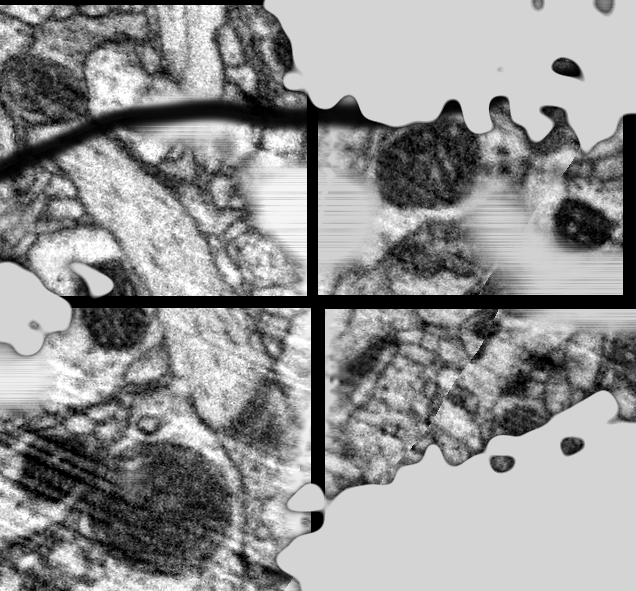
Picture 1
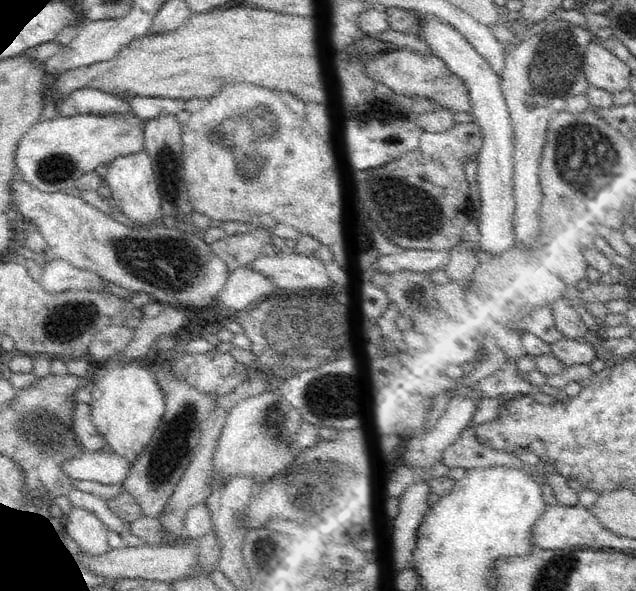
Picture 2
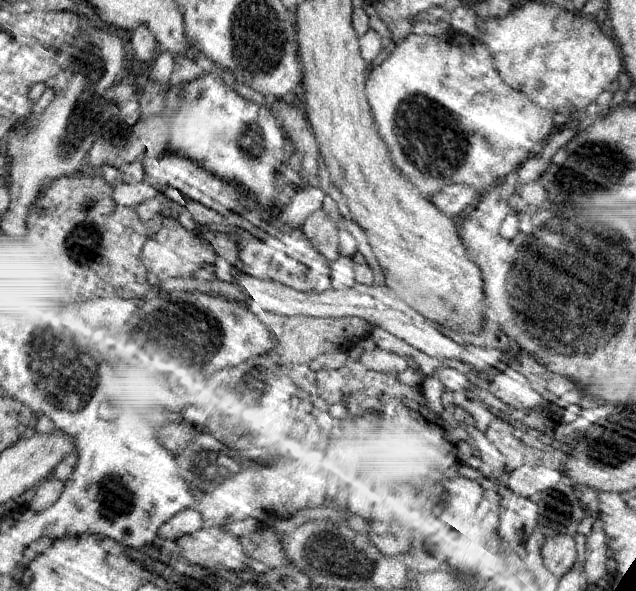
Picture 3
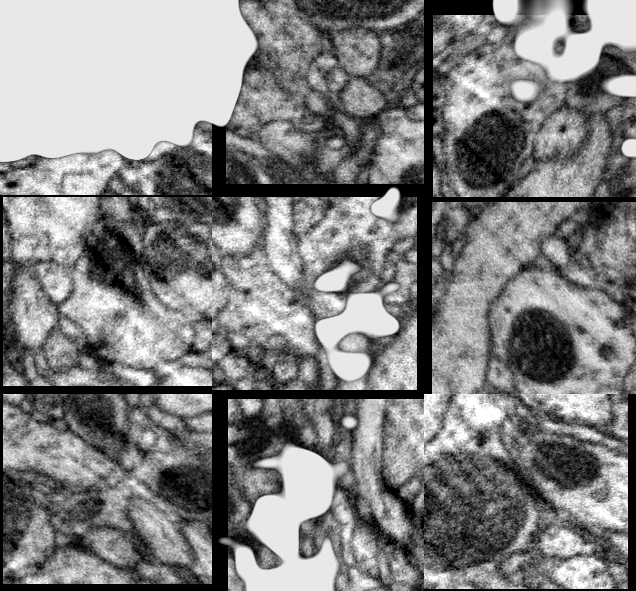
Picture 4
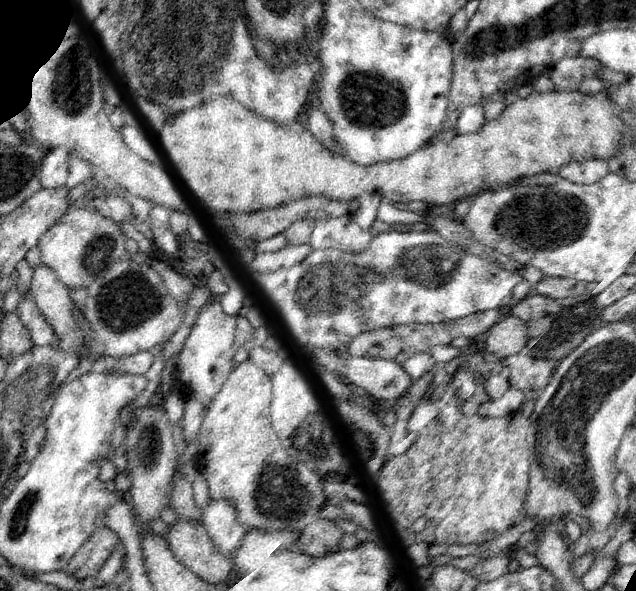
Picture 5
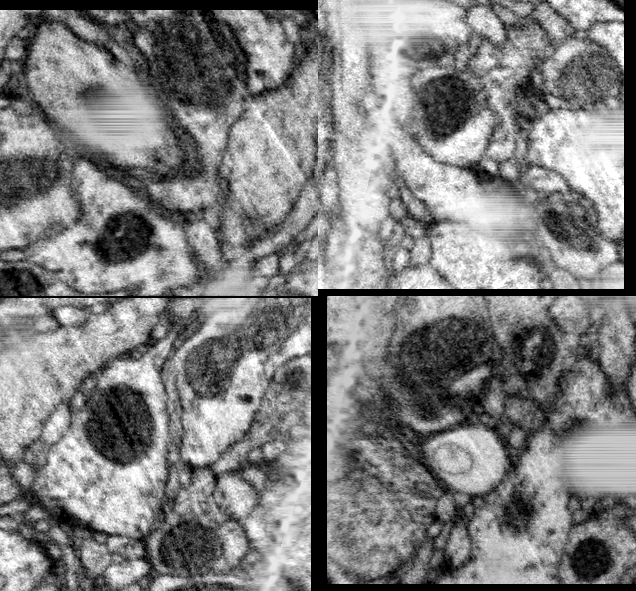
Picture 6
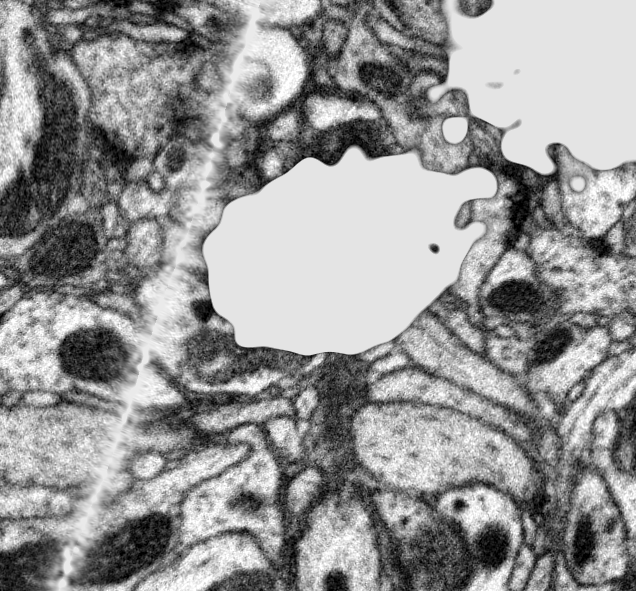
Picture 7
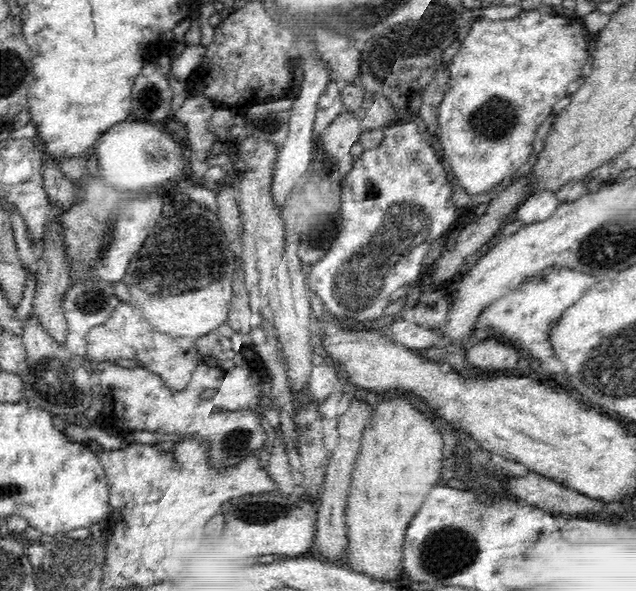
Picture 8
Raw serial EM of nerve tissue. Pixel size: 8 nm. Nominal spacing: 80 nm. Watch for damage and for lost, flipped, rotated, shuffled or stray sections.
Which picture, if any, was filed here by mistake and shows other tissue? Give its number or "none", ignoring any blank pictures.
2

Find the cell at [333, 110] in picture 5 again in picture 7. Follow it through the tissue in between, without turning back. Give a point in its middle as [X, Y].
[244, 498]

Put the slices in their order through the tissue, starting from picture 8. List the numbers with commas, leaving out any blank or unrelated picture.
8, 7, 6, 5, 4, 3, 1

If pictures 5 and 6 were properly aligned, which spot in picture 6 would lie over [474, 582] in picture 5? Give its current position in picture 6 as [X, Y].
[451, 573]

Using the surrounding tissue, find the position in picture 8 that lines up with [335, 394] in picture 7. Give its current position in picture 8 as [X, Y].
[381, 358]

